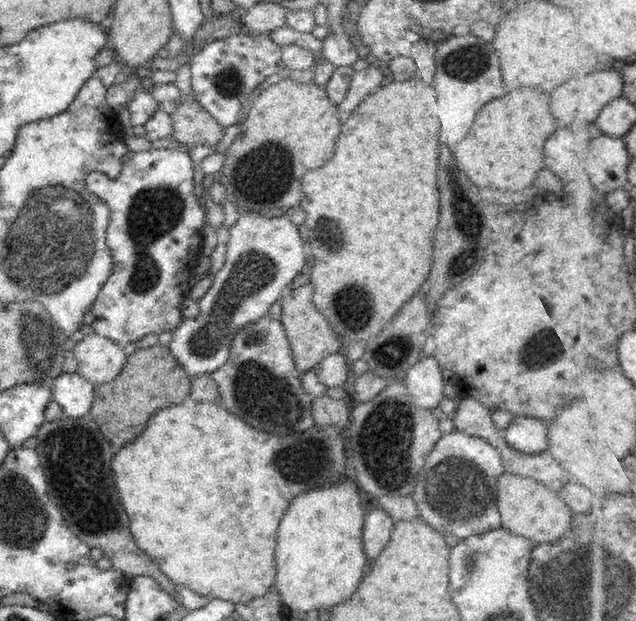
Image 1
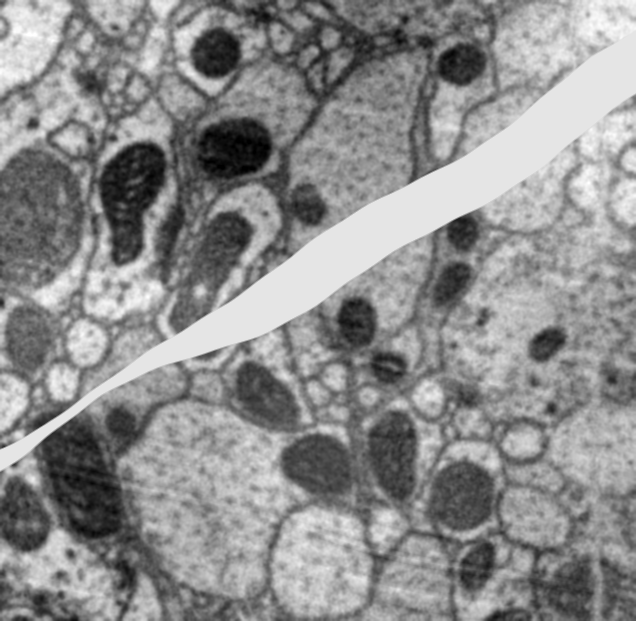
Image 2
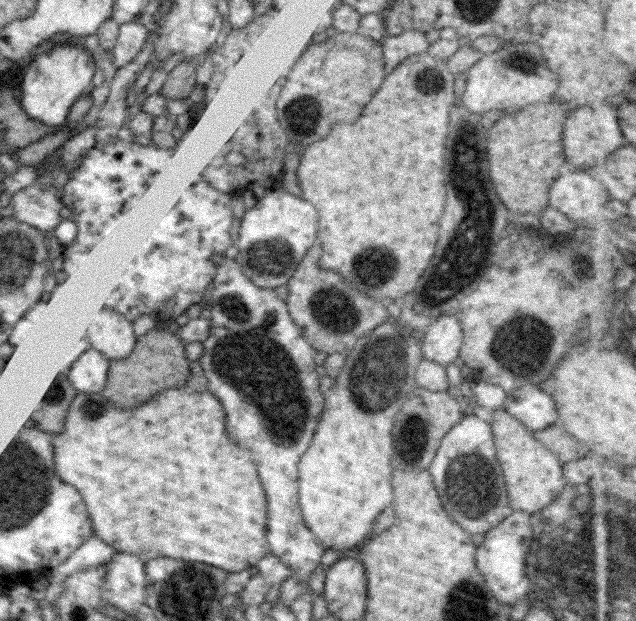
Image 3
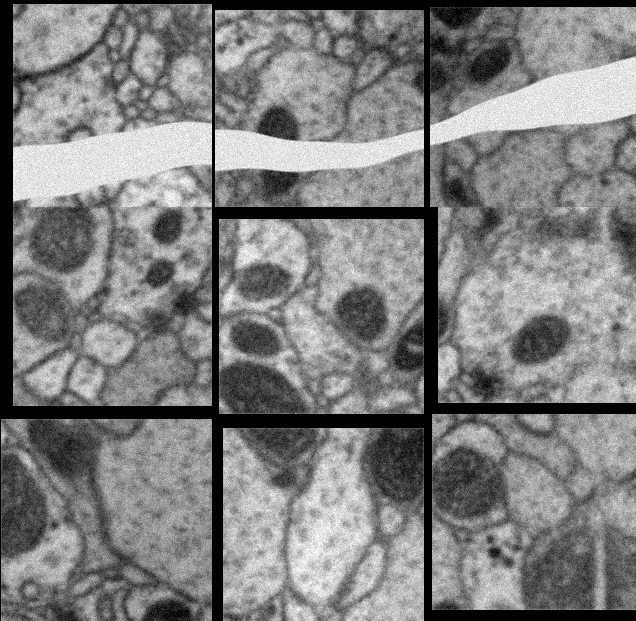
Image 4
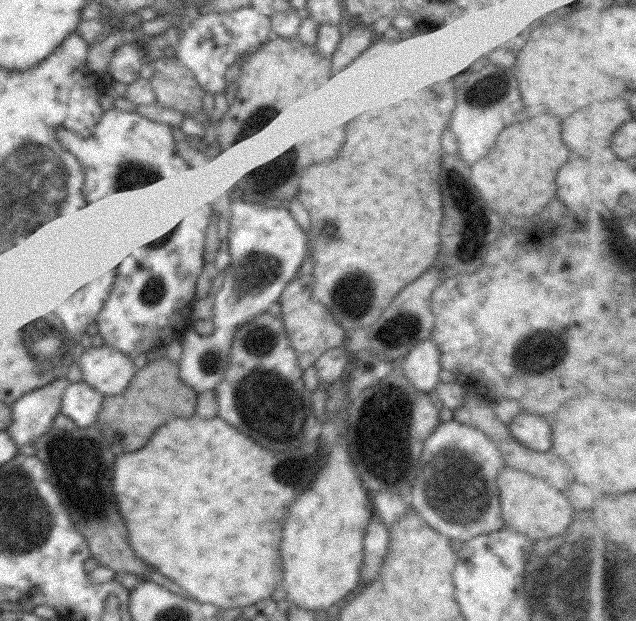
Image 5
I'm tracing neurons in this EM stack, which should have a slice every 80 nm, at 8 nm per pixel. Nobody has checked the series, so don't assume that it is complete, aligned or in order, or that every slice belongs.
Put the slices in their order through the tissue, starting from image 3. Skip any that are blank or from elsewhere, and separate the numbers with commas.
3, 4, 5, 1, 2

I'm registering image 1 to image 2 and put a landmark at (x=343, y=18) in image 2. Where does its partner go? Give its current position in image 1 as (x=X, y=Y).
(x=360, y=46)

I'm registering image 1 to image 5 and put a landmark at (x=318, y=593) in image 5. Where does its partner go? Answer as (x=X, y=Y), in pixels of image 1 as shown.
(x=315, y=586)

